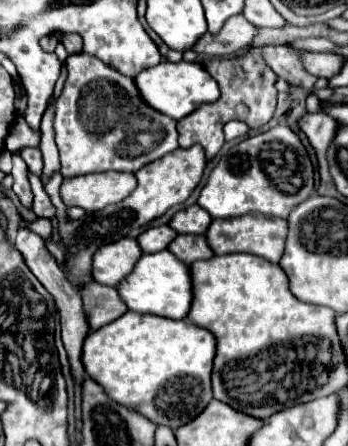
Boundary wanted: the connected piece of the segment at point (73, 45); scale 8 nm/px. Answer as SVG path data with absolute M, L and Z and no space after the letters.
M76 33L65 34L61 37L61 42L69 55L82 51L82 38Z

